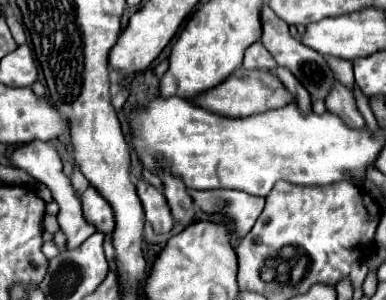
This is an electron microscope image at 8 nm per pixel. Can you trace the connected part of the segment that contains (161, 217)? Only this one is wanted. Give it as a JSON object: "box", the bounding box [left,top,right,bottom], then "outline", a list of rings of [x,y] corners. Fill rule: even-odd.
{"box":[138,179,174,235],"outline":[[[144,179],[138,181],[138,197],[142,201],[146,219],[150,221],[154,233],[162,233],[162,235],[170,233],[174,227],[174,219],[170,215],[170,207],[166,203],[166,197]]]}

